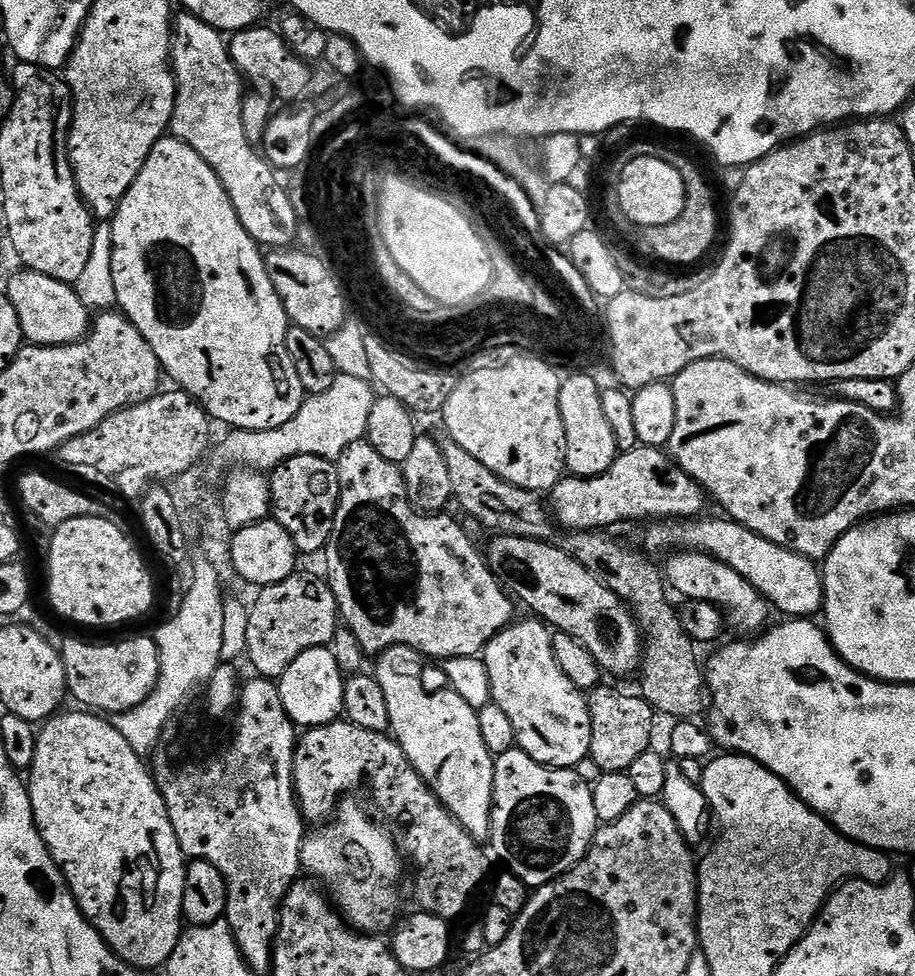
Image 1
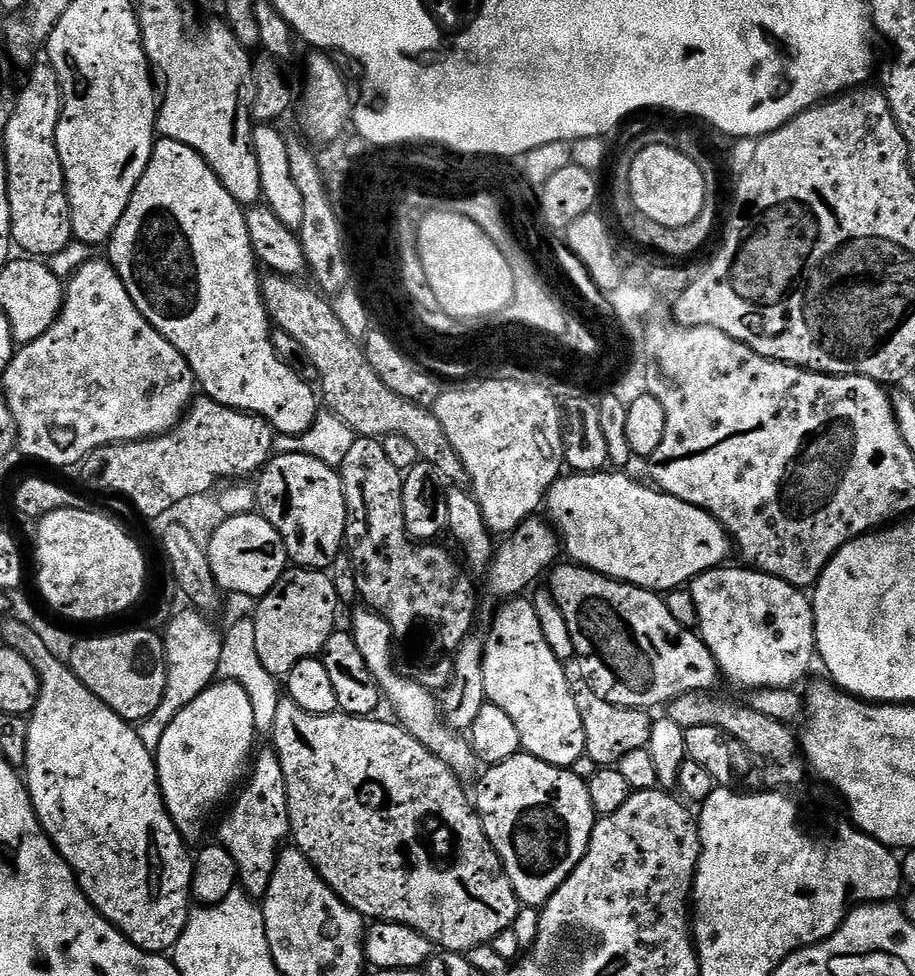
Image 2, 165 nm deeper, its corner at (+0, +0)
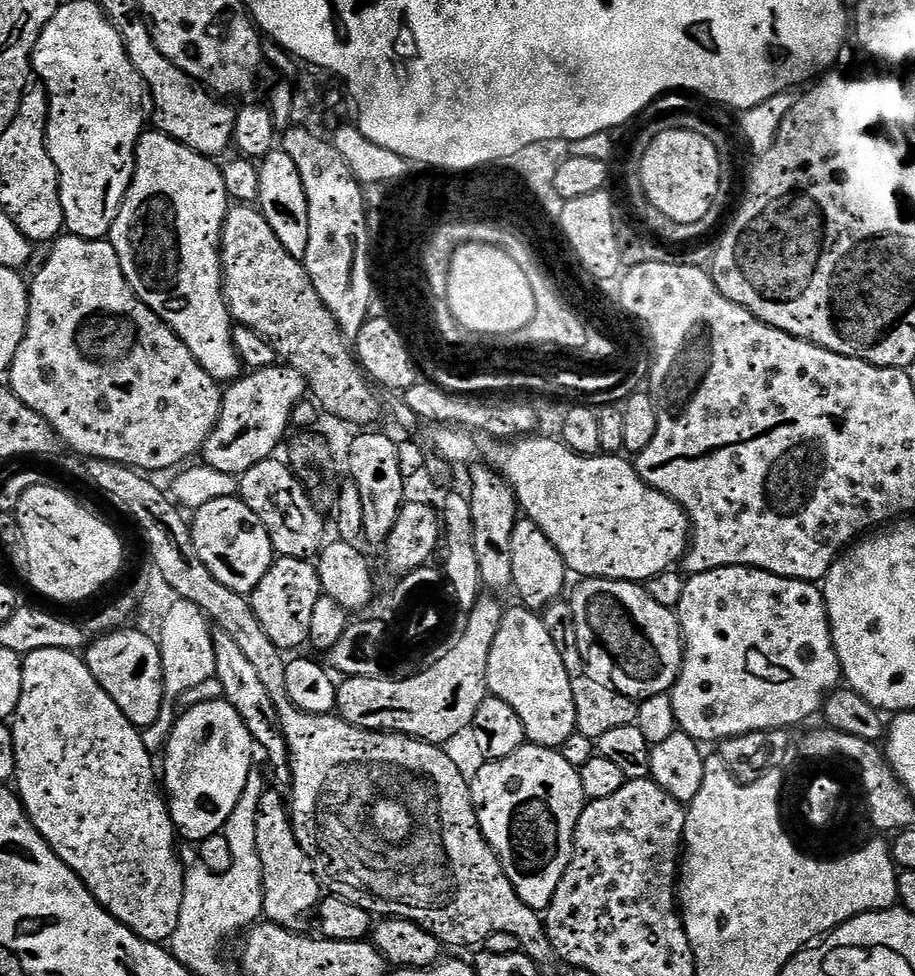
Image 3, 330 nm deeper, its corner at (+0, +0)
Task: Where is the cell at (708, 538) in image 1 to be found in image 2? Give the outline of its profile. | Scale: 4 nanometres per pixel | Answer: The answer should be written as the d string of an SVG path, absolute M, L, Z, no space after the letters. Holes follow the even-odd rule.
M624 470L577 472L552 483L546 497L546 512L548 508L547 515L562 541L563 551L569 552L575 563L621 584L633 584L657 594L667 594L674 588L691 585L703 572L719 568L727 561L724 559L728 551L733 551L734 545L726 529L712 515L647 483L639 484L628 474Z

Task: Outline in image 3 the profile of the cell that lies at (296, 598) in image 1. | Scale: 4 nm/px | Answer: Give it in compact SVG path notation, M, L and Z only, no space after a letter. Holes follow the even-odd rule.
M281 556L273 559L270 570L266 570L266 578L262 578L250 594L250 603L258 622L262 622L262 630L266 630L266 638L281 650L289 650L308 644L310 621L321 594L320 575L311 559Z

